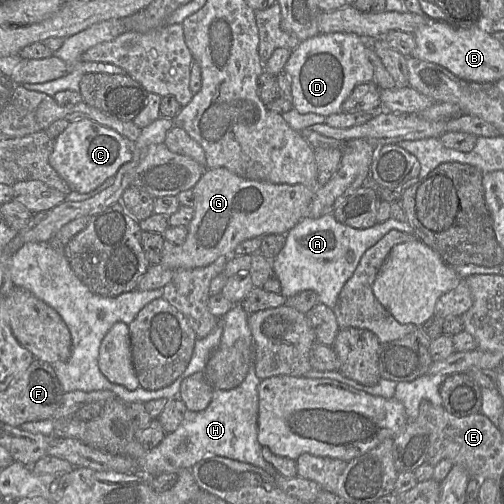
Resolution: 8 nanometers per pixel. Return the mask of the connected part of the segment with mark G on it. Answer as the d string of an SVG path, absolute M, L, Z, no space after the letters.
M207 168L193 187L194 217L182 245L164 240L161 263L174 271L205 267L219 257L230 257L243 241L269 234L286 235L304 217L316 186L273 184L242 178L226 168Z

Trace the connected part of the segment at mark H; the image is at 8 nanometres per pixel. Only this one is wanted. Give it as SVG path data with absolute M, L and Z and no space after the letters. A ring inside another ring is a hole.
M253 365L250 367L243 382L236 388L230 390L214 389L212 399L206 409L185 413L184 419L179 427L172 433L165 435L163 440L153 449L149 450L143 457L136 460L139 472L145 476L158 476L164 473L177 473L181 469L191 469L202 459L221 456L251 464L265 470L271 476L277 474L277 470L262 456L262 446L258 442L258 385L261 380L257 377Z

